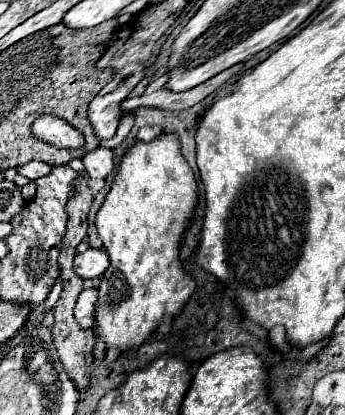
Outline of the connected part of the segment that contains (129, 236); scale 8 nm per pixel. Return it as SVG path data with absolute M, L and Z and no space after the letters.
M161 134L151 144L141 140L127 150L121 160L115 182L105 196L101 210L97 212L97 232L103 240L103 248L109 254L109 268L101 276L99 298L95 304L95 336L103 340L109 348L125 352L137 352L137 348L157 330L163 316L177 318L187 304L189 296L195 292L195 282L181 268L179 262L179 240L189 226L193 208L197 204L197 182L195 176L181 156L179 140L175 134Z

